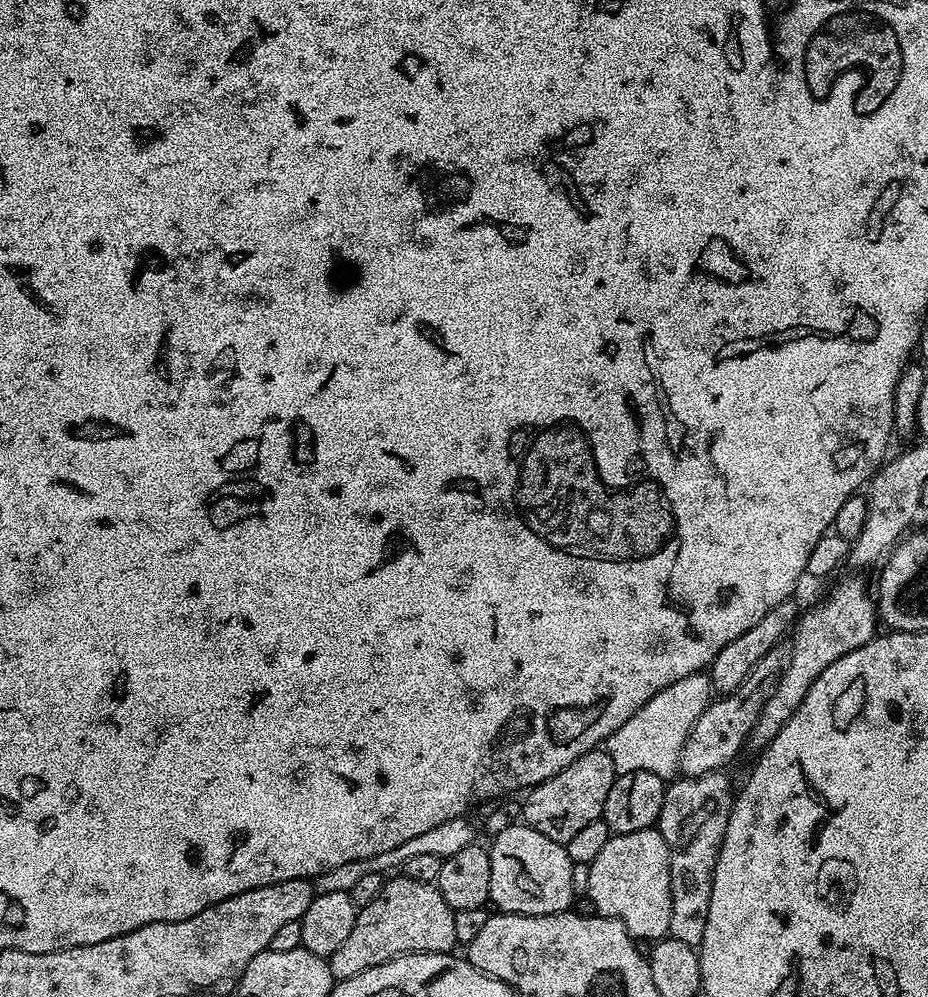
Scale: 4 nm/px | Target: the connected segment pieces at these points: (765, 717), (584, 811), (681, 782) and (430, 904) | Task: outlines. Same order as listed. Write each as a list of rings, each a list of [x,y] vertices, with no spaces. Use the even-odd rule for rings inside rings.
[[[860,580],[842,581],[821,604],[814,605],[805,616],[803,613],[790,632],[790,640],[792,636],[792,652],[790,648],[786,656],[784,673],[777,680],[776,688],[770,694],[770,698],[762,706],[756,725],[752,727],[752,733],[748,736],[747,743],[756,747],[756,750],[764,749],[778,734],[778,730],[782,730],[782,726],[786,726],[786,722],[794,714],[794,710],[798,710],[802,698],[806,698],[806,694],[810,690],[810,686],[818,678],[818,674],[822,674],[822,670],[826,670],[826,666],[830,666],[830,662],[838,662],[838,658],[850,654],[850,650],[858,650],[858,646],[866,646],[866,642],[870,642],[877,634],[878,613],[874,596],[870,591],[869,585],[867,588]]]
[[[593,750],[582,754],[582,758],[570,762],[566,770],[558,770],[558,774],[546,778],[546,782],[527,789],[525,796],[528,797],[522,800],[523,823],[538,830],[538,834],[546,834],[546,838],[554,838],[554,842],[567,846],[578,830],[603,817],[606,798],[617,775],[608,752]]]
[[[719,771],[701,776],[673,779],[664,789],[664,801],[658,821],[662,838],[666,838],[668,853],[672,855],[670,858],[670,926],[668,930],[671,939],[693,946],[699,946],[702,942],[702,934],[706,934],[706,914],[710,910],[714,866],[732,813],[734,799],[732,784],[724,775],[723,771]]]
[[[403,874],[385,879],[382,894],[374,902],[359,909],[354,922],[354,930],[346,937],[346,942],[334,954],[327,957],[333,981],[354,978],[370,966],[392,960],[396,956],[405,956],[407,952],[447,952],[457,947],[454,934],[456,912],[442,898],[435,884],[418,882]]]

